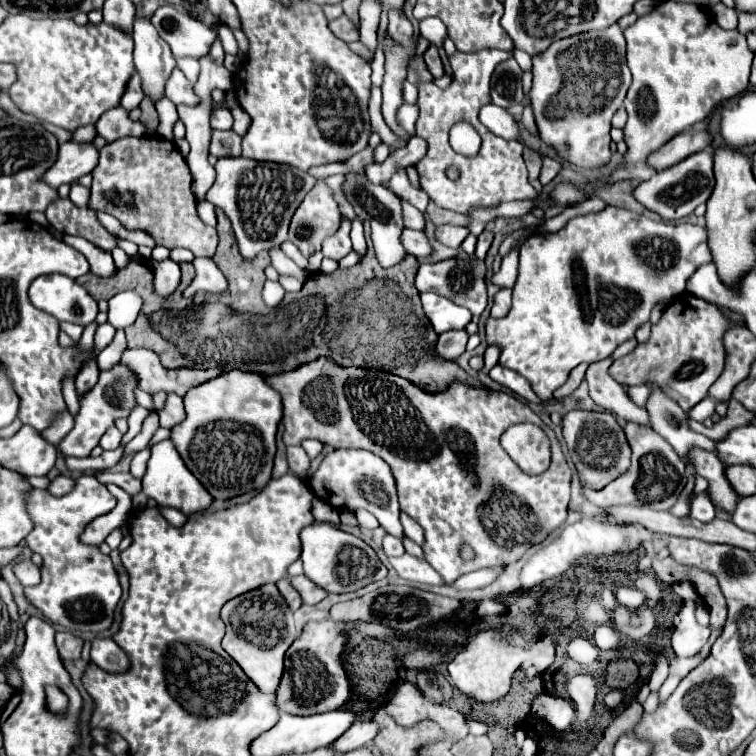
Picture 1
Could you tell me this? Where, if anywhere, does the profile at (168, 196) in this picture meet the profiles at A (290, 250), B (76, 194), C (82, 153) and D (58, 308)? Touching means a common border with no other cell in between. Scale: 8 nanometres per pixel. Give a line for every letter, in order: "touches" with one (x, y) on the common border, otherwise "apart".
A: apart
B: touches (89, 196)
C: touches (97, 162)
D: apart

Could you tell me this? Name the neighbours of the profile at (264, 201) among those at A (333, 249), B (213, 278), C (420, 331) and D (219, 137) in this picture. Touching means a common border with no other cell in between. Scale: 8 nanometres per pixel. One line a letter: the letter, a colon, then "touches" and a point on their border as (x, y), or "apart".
A: apart
B: apart
C: touches (236, 239)
D: touches (229, 157)

